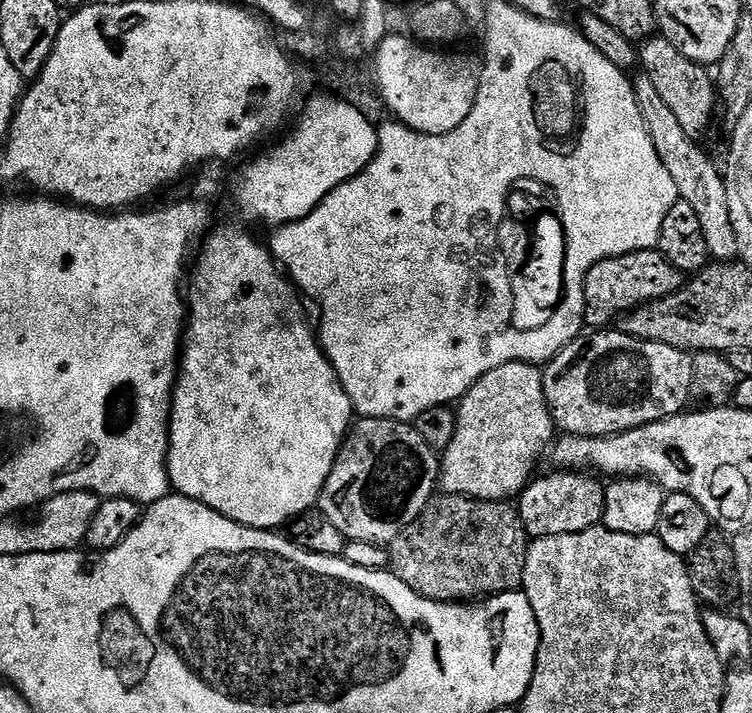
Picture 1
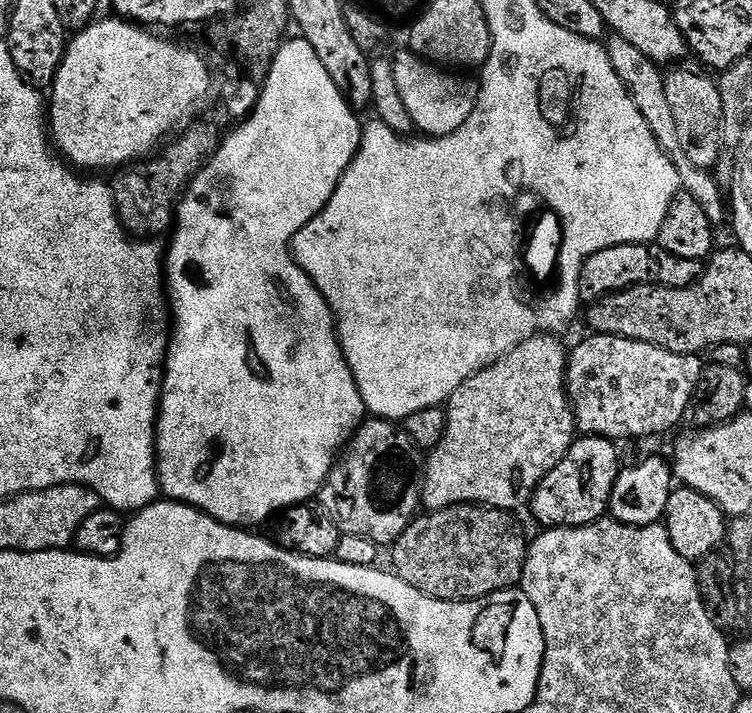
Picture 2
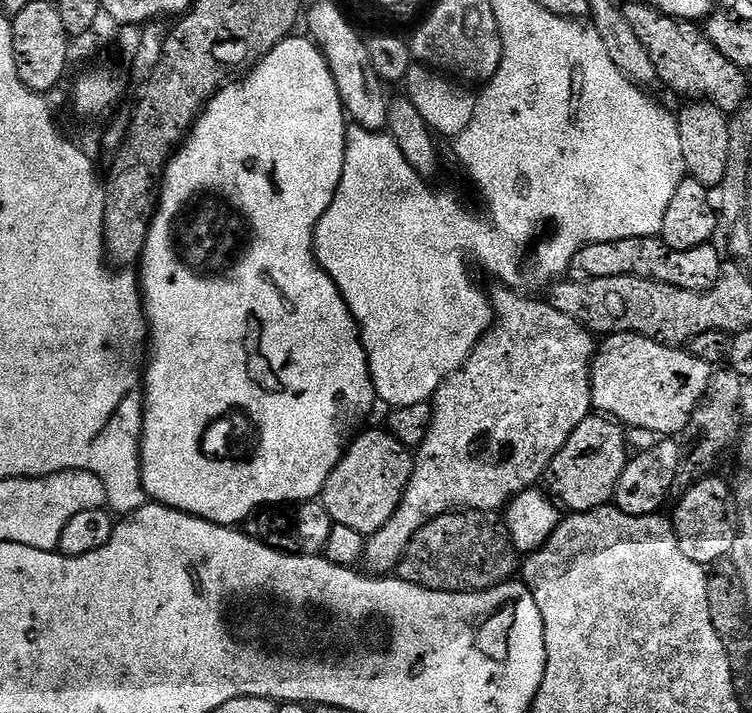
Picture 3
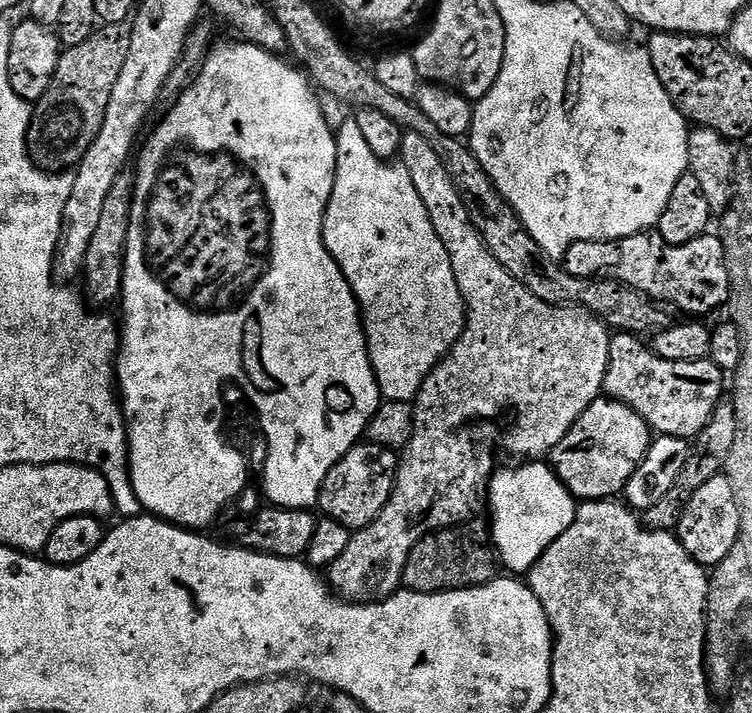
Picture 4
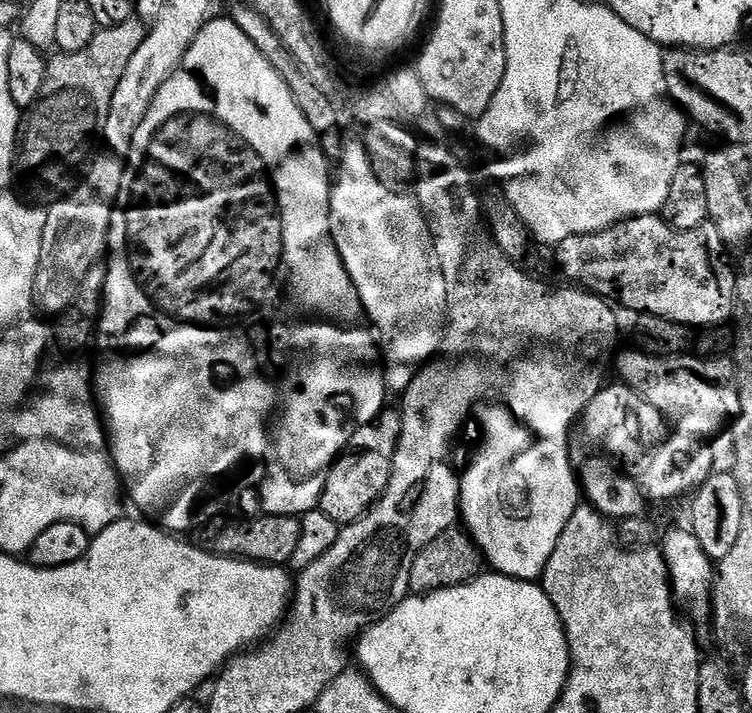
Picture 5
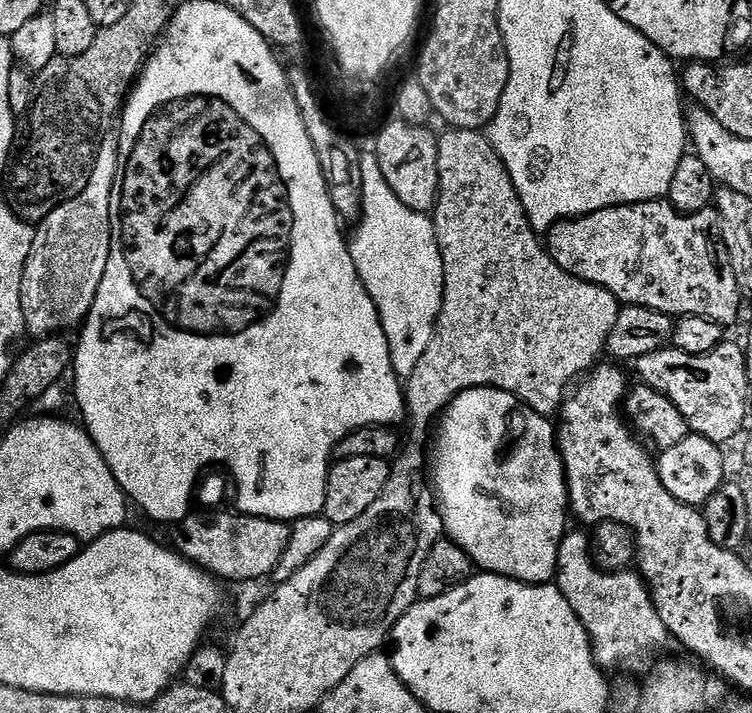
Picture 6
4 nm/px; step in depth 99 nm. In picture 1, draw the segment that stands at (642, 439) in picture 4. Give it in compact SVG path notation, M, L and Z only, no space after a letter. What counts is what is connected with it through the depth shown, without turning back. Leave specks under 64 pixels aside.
M556 470L553 473L553 476L544 476L541 480L540 477L533 479L518 497L522 526L529 537L578 534L597 527L604 518L605 485L584 470Z

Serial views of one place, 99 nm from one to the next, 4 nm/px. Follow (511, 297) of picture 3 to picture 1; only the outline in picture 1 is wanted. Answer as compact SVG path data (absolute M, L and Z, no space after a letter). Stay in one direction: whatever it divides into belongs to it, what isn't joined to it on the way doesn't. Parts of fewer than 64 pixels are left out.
M522 362L498 366L498 370L490 370L490 374L478 378L472 389L458 401L454 439L440 456L439 491L450 496L469 496L475 500L511 501L532 483L536 463L543 456L545 459L557 436L558 429L544 393L543 371L535 364Z

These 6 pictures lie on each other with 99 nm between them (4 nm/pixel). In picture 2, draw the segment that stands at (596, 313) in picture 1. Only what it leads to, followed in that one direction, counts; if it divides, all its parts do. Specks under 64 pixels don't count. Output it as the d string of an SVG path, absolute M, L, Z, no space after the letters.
M659 243L619 244L606 250L598 250L598 254L590 254L586 258L580 275L580 299L584 302L593 302L612 292L621 292L624 288L634 288L640 284L689 288L701 274L701 261L678 258L665 248L661 248Z

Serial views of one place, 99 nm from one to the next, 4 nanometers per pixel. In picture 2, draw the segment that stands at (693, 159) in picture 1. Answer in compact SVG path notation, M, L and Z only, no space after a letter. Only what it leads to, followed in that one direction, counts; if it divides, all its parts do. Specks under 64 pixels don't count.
M615 34L607 37L606 47L610 66L614 66L614 74L618 74L622 86L626 86L634 106L638 106L646 126L650 126L650 134L654 134L660 149L674 162L674 166L680 175L681 189L701 203L706 218L710 218L713 226L720 226L723 220L725 223L730 216L730 204L726 199L725 189L718 186L715 175L709 169L694 166L694 162L690 162L690 158L686 158L686 153L683 152L678 139L678 129L674 122L674 114L670 110L670 102L666 99L664 72L661 65L654 63L650 58L646 58L646 54L642 54L642 50L630 46L630 42L626 42L626 38Z

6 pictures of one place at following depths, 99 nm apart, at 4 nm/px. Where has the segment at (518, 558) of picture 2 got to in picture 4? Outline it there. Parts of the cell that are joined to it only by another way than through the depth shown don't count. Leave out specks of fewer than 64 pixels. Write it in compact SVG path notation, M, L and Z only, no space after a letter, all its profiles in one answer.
M445 530L424 536L410 550L410 558L406 562L406 570L402 581L409 592L453 592L459 588L467 588L483 584L493 575L492 568L484 560L476 560L480 552L468 540L460 540L459 531Z

